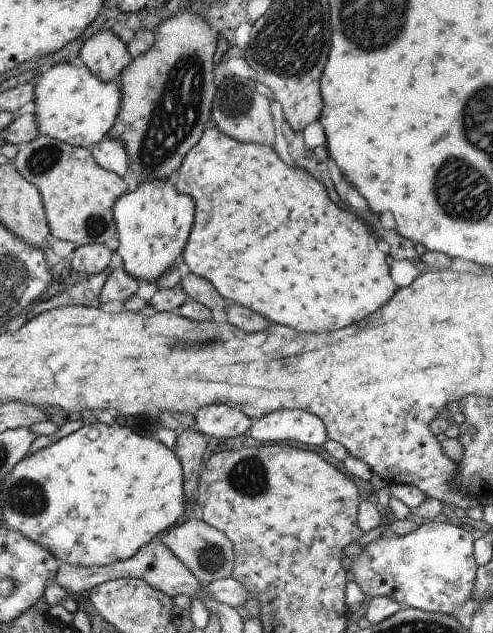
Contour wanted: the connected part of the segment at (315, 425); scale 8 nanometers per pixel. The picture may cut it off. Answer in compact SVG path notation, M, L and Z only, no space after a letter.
M274 410L258 420L246 432L254 444L274 440L294 440L306 446L322 446L328 442L326 426L320 418L302 410Z

